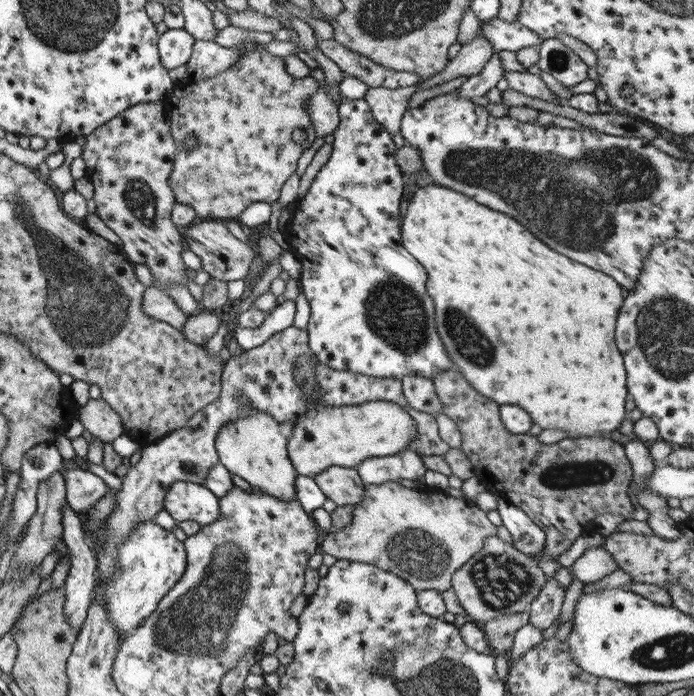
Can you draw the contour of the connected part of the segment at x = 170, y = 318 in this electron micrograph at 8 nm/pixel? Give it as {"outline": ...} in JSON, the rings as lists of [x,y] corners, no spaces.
{"outline":[[[154,285],[145,288],[141,309],[146,315],[167,323],[178,331],[184,330],[184,324],[192,316],[186,315],[170,296]]]}

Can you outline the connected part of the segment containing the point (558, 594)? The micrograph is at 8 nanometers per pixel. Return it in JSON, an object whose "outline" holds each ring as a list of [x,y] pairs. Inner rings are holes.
{"outline":[[[548,577],[538,596],[529,604],[529,623],[546,630],[562,612],[564,594],[556,578]]]}

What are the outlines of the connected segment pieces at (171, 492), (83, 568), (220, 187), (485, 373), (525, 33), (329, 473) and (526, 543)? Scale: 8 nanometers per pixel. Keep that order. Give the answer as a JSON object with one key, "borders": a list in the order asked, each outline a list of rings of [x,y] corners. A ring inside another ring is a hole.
{"borders":[[[[178,481],[168,487],[162,508],[177,524],[196,521],[203,527],[219,517],[219,497],[203,484]]],[[[64,504],[64,506],[62,532],[64,542],[67,544],[67,549],[71,556],[71,567],[65,580],[66,602],[64,603],[64,614],[67,616],[72,628],[79,632],[84,624],[89,604],[94,597],[93,590],[95,590],[95,585],[97,584],[98,573],[97,560],[85,541],[85,531],[83,530],[81,518],[69,507],[69,504]]],[[[255,40],[249,41],[245,44],[234,46],[236,50],[240,50],[240,59],[236,61],[232,68],[221,72],[218,76],[212,78],[205,78],[204,80],[186,81],[177,85],[176,89],[170,94],[170,98],[175,105],[174,108],[170,108],[170,124],[171,135],[174,142],[177,143],[179,149],[173,162],[173,169],[168,177],[168,184],[172,187],[173,195],[175,199],[184,204],[189,204],[198,216],[198,219],[217,219],[217,220],[236,220],[238,216],[241,216],[243,212],[255,201],[264,201],[273,203],[280,198],[280,191],[282,185],[288,177],[296,172],[297,165],[300,163],[307,154],[319,144],[319,137],[314,130],[310,115],[307,111],[307,104],[305,102],[312,96],[318,89],[319,84],[311,76],[304,78],[296,78],[287,73],[284,58],[276,57],[266,53],[264,48],[261,48],[262,44],[258,44]],[[298,128],[304,128],[307,134],[306,140],[302,143],[298,143],[292,139],[292,132],[298,130]],[[188,136],[196,136],[197,144],[192,149],[182,149],[180,144],[183,140],[186,140]]],[[[439,184],[425,185],[415,190],[413,198],[407,206],[406,214],[402,217],[401,243],[408,253],[416,260],[420,260],[420,264],[426,268],[426,272],[428,272],[426,288],[428,288],[428,294],[432,294],[432,300],[436,306],[436,332],[438,332],[440,340],[443,341],[456,369],[460,370],[478,394],[490,398],[500,407],[520,406],[543,430],[557,428],[570,432],[569,436],[573,438],[595,437],[596,435],[614,436],[627,412],[625,406],[629,394],[627,374],[625,366],[622,366],[622,354],[614,342],[616,318],[620,314],[626,293],[614,279],[608,277],[608,274],[593,270],[580,262],[574,262],[574,260],[554,252],[544,242],[534,238],[530,234],[530,230],[526,230],[514,218],[486,208],[473,198]]],[[[496,16],[489,21],[480,22],[478,35],[487,38],[496,52],[510,50],[517,52],[521,48],[539,48],[544,38],[533,30],[520,24],[520,21],[506,22]]],[[[329,466],[315,474],[316,484],[337,506],[356,505],[365,497],[365,484],[355,468]]],[[[488,490],[497,498],[497,510],[512,536],[513,546],[530,557],[540,556],[544,550],[546,533],[521,508],[514,506],[504,497]]]]}

